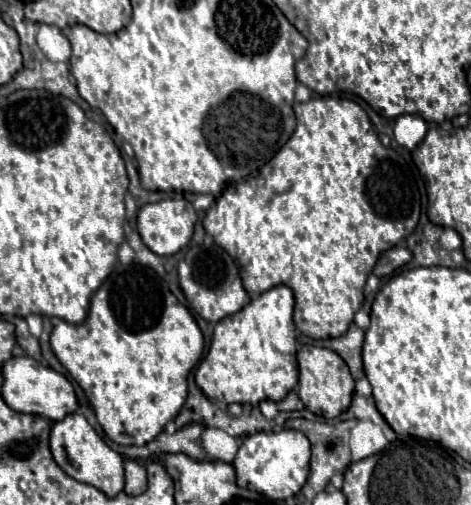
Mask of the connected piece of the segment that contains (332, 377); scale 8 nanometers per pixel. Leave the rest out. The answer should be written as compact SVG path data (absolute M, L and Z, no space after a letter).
M302 346L296 354L298 358L298 396L304 406L324 418L340 416L352 400L354 394L354 380L346 362L340 362L340 356L334 350L320 348L320 346Z

